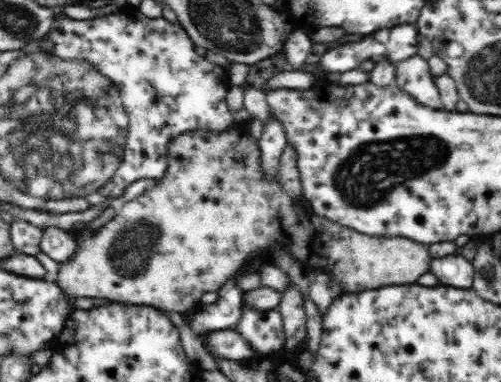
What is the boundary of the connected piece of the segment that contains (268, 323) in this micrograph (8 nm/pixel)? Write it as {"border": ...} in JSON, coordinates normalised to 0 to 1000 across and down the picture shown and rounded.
{"border":[[[483,793],[483,830],[473,866],[505,914],[509,932],[541,935],[555,927],[569,893],[569,851],[561,819],[535,812],[527,819]]]}

